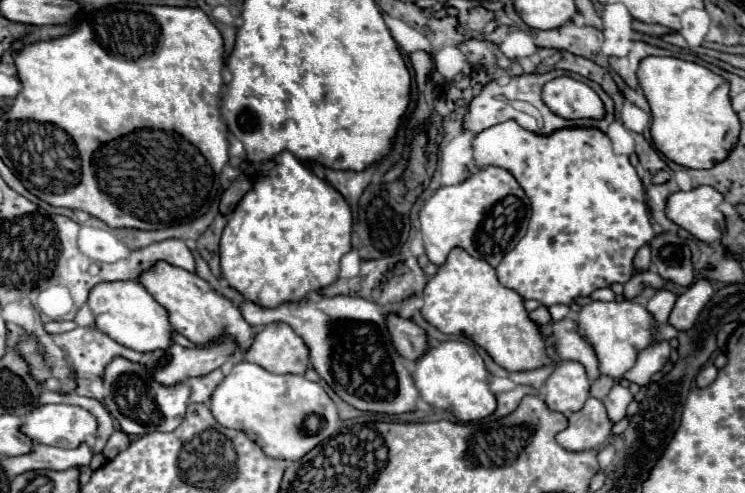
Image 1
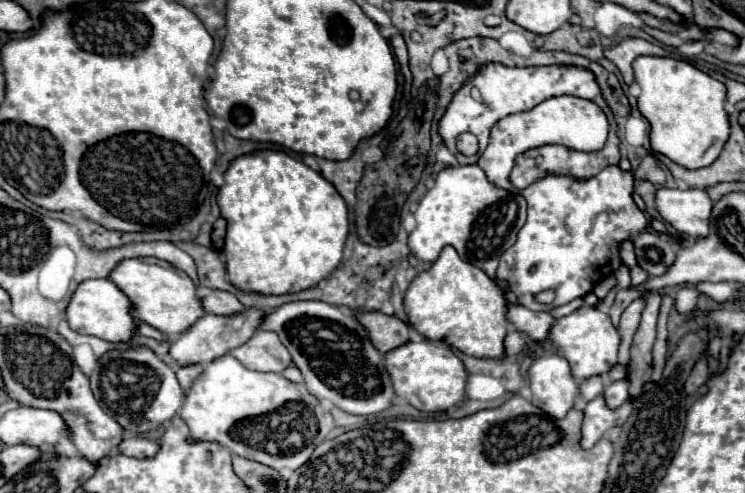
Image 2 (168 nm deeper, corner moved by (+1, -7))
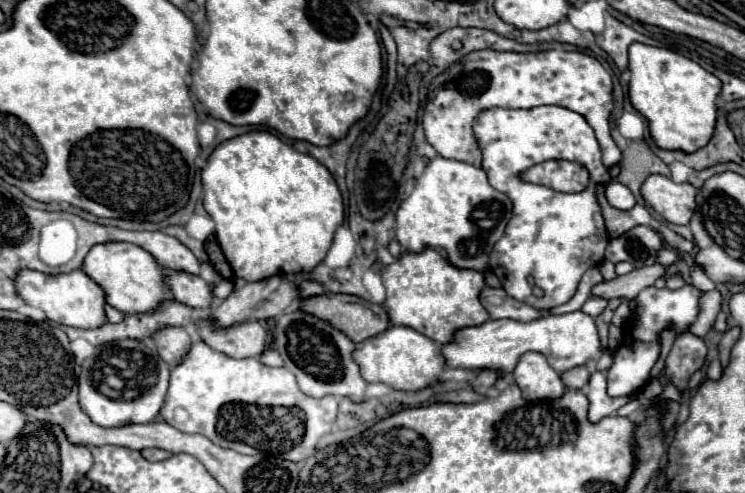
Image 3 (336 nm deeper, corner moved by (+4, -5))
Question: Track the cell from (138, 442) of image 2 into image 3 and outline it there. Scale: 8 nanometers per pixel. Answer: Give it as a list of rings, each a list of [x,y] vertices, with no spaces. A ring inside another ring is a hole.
[[[144,448],[144,450],[140,450],[140,454],[142,454],[148,462],[158,462],[158,460],[166,460],[166,458],[172,456],[172,452],[160,450],[160,448]]]

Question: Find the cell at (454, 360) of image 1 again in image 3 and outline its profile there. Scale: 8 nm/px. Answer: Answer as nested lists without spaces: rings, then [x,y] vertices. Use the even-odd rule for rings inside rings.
[[[390,326],[380,336],[360,344],[360,348],[356,350],[356,364],[360,366],[360,370],[364,370],[364,378],[368,382],[382,382],[402,392],[418,392],[436,384],[438,376],[446,368],[440,350],[442,346],[438,342],[432,342],[412,328]]]

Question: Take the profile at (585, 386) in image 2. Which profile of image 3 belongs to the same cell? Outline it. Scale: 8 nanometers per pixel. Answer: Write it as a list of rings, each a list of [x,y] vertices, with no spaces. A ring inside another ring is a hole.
[[[578,366],[578,368],[572,368],[572,370],[564,372],[562,378],[564,378],[566,388],[582,390],[582,388],[588,384],[588,380],[590,380],[590,372],[588,372],[586,366]]]

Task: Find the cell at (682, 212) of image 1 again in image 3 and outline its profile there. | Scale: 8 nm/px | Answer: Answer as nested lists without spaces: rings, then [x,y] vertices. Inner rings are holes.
[[[652,174],[644,186],[642,196],[670,224],[688,224],[696,210],[698,190],[692,184],[676,184],[666,176]]]

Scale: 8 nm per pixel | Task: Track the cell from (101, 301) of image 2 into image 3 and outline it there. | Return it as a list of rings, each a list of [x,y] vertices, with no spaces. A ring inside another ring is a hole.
[[[22,270],[14,286],[18,294],[26,300],[26,304],[44,310],[46,316],[56,324],[72,328],[100,328],[108,322],[104,312],[106,292],[82,270],[74,270],[70,274],[60,274],[60,276],[48,276],[36,270]]]

